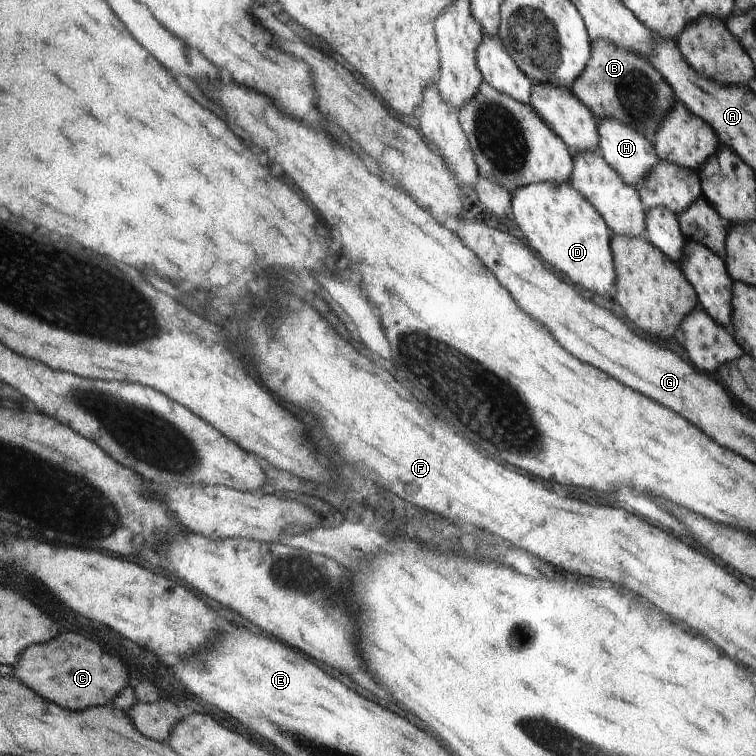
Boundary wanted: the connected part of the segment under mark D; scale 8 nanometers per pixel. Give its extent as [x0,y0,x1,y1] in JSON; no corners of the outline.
[510,183,615,294]

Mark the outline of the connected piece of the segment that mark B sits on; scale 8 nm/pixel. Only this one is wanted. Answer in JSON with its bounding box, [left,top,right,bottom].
[570,39,678,144]

